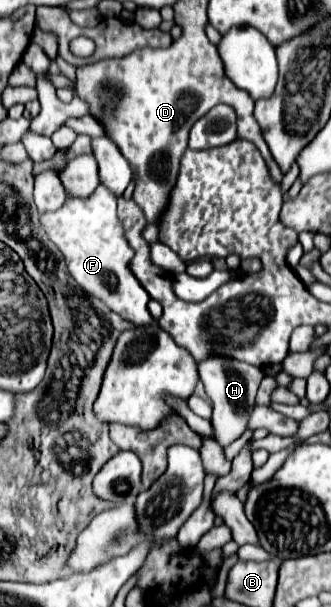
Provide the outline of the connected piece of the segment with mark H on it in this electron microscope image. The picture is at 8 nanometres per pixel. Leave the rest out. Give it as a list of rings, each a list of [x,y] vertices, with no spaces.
[[[209,354],[199,362],[199,378],[205,384],[205,392],[213,402],[211,422],[213,422],[215,438],[223,448],[245,432],[249,414],[255,406],[255,394],[263,376],[265,374],[261,368],[247,362],[237,362],[233,358],[225,358],[221,354]]]

